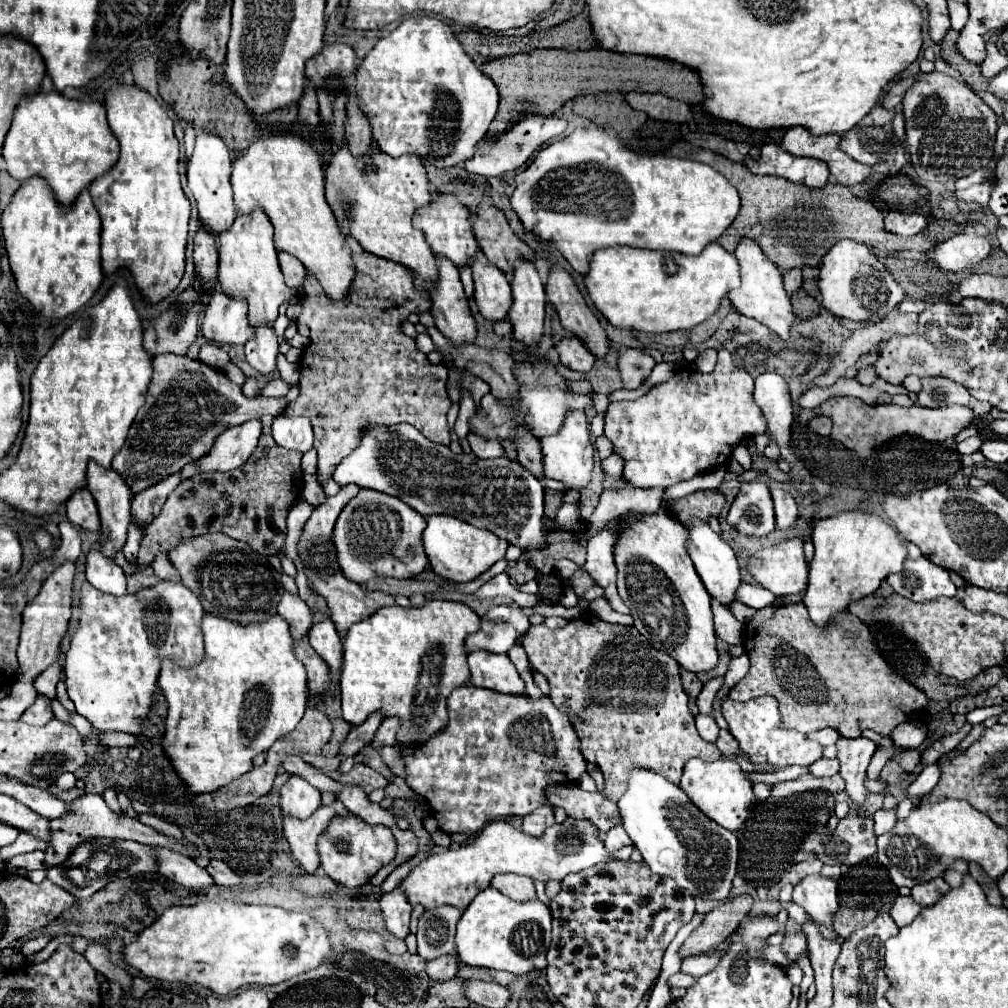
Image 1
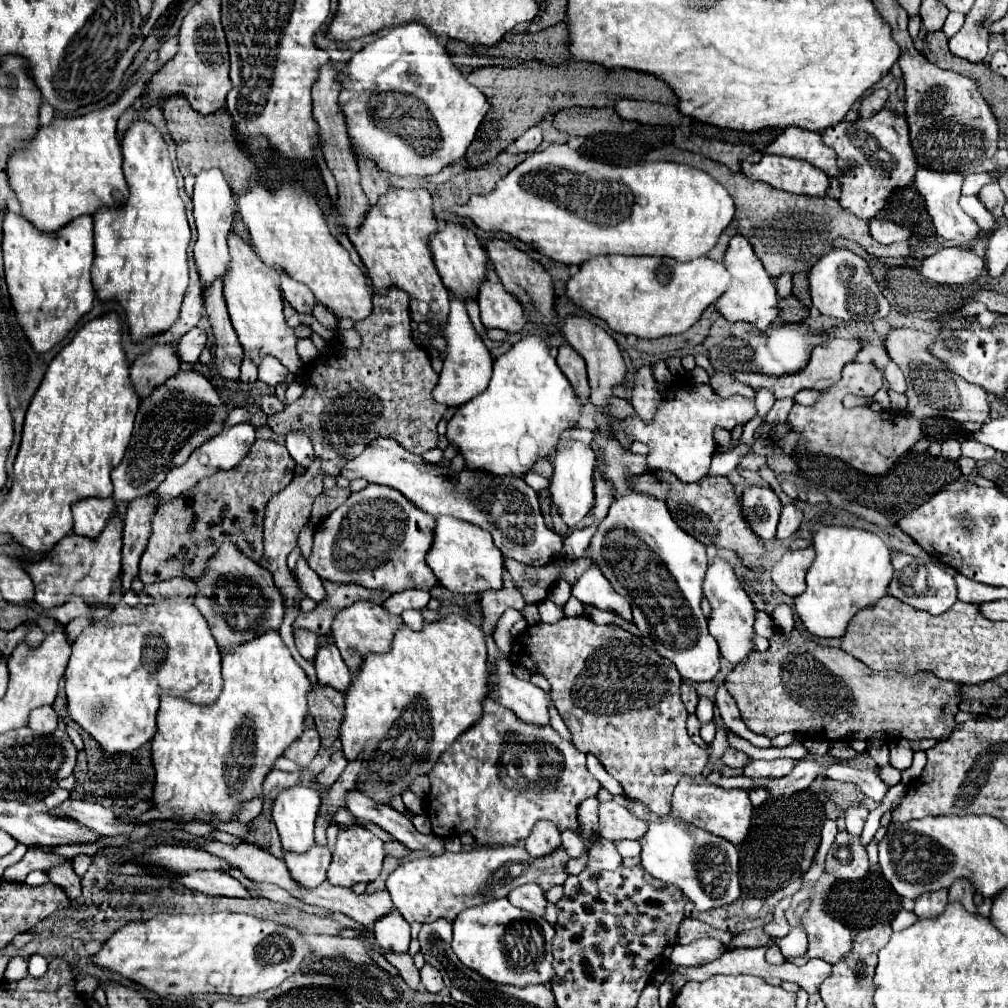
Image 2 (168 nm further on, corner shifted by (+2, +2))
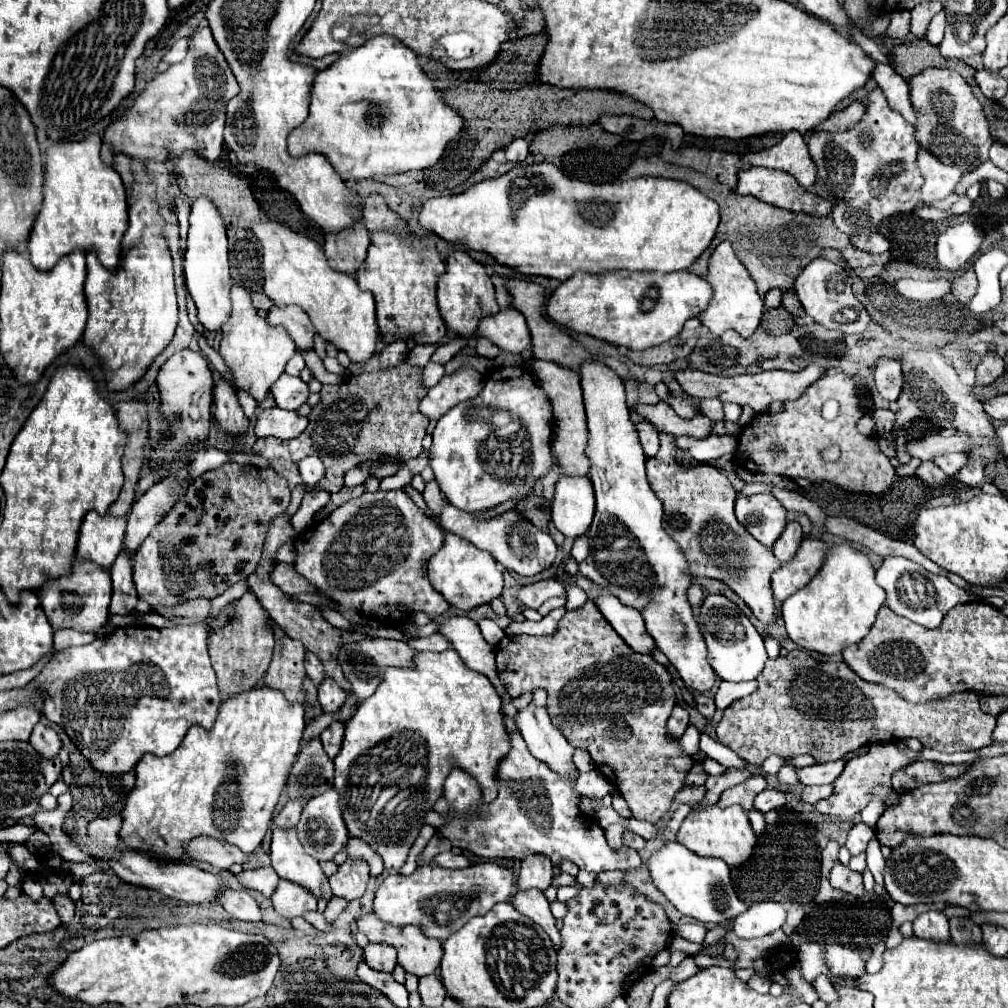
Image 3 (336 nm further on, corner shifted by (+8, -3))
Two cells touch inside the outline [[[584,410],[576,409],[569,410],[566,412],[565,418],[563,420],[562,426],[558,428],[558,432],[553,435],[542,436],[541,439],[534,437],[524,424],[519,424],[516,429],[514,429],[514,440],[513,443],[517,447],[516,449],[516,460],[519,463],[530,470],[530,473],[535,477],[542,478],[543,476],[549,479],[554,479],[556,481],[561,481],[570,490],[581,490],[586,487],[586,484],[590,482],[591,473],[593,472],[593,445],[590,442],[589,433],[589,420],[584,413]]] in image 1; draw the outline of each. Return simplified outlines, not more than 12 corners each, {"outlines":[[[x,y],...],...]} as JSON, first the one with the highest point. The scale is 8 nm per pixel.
{"outlines":[[[584,410],[539,439],[545,477],[581,490],[593,472]],[[524,424],[514,429],[516,460],[542,478],[540,442]]]}

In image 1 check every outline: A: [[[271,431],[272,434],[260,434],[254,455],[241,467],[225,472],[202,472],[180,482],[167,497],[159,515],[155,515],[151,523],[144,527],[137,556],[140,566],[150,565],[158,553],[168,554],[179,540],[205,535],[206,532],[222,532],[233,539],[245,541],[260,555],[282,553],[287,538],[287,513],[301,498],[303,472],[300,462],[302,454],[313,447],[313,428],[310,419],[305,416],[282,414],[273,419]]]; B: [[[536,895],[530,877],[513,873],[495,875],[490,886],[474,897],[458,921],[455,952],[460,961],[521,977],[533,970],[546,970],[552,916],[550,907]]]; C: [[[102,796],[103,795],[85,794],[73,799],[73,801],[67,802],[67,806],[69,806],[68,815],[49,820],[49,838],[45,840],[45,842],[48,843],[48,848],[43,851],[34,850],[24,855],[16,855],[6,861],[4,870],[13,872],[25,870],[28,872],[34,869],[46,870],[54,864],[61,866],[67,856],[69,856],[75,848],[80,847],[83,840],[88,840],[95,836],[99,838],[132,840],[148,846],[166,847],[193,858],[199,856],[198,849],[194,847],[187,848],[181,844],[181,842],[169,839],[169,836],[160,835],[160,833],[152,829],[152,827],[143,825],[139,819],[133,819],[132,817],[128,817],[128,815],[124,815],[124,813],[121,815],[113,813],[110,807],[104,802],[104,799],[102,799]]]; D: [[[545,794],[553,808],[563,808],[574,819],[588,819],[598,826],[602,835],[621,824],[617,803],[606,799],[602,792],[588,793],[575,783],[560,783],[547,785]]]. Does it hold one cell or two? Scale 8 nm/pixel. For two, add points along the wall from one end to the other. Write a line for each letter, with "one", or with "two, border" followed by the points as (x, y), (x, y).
A: two, border (271, 434), (273, 440), (279, 446), (299, 450), (302, 453)
B: two, border (490, 886), (497, 888), (513, 900), (521, 901), (536, 898)
C: one
D: one

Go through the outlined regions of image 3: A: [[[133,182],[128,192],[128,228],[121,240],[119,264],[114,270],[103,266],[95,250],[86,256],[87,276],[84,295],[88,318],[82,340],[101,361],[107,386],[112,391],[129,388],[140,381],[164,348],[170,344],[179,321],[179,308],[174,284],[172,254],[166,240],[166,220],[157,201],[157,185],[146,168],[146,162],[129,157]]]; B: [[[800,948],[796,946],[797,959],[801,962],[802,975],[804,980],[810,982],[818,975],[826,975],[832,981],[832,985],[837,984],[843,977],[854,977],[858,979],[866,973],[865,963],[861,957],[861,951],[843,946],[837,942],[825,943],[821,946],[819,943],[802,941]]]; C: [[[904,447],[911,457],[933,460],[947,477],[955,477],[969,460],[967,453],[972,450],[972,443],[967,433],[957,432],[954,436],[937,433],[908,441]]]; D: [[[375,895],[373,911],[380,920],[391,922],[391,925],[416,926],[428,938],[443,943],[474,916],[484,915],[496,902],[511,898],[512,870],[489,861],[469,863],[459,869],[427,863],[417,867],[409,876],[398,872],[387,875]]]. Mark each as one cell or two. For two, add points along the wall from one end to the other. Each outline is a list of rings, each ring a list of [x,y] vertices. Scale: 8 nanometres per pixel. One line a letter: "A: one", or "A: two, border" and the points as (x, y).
A: one
B: two, border (822, 946), (823, 962), (827, 969), (840, 979)
C: two, border (966, 453), (946, 452), (932, 459)
D: one

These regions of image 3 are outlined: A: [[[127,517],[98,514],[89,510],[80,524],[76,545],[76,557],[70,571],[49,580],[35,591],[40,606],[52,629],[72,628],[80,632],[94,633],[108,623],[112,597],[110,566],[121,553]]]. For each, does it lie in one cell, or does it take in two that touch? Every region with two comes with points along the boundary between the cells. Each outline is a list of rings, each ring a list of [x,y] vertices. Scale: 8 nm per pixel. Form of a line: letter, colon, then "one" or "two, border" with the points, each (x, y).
A: two, border (76, 557), (93, 561), (108, 569)

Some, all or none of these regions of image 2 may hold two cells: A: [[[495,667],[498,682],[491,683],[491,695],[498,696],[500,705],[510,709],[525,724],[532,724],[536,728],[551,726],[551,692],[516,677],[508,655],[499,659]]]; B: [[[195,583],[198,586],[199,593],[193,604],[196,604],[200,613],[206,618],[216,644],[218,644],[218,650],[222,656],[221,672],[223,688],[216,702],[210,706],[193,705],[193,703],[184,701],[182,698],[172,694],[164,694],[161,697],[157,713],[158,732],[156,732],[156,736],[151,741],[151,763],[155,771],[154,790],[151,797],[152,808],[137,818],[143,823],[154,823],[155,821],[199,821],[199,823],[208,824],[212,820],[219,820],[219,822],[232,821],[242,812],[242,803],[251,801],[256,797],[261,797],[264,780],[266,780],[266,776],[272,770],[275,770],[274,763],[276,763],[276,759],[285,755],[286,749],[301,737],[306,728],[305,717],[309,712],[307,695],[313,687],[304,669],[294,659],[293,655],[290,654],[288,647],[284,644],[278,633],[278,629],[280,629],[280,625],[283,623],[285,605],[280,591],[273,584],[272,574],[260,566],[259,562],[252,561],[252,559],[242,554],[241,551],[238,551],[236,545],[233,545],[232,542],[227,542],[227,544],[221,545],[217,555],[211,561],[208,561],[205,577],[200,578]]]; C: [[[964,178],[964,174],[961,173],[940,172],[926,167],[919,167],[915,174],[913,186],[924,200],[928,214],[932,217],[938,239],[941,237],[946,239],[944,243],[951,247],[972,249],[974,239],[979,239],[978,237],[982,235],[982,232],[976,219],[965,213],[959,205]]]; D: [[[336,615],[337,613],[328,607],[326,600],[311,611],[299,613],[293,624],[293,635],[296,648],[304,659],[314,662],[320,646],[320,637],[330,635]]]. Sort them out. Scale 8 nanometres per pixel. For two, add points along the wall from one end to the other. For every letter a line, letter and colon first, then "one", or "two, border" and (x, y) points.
A: one
B: two, border (277, 632), (275, 630), (268, 630), (238, 645), (232, 652), (221, 654)
C: one
D: two, border (293, 629), (301, 628), (313, 631), (320, 636)

